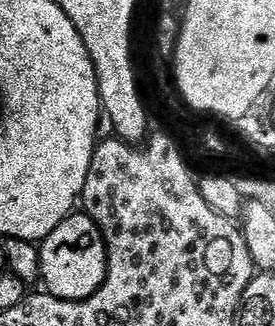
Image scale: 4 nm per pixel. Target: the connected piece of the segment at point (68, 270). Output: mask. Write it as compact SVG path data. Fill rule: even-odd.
M83 212L69 214L50 236L39 243L40 279L43 289L55 298L80 302L94 296L98 288L108 279L108 246L104 242L98 224Z

